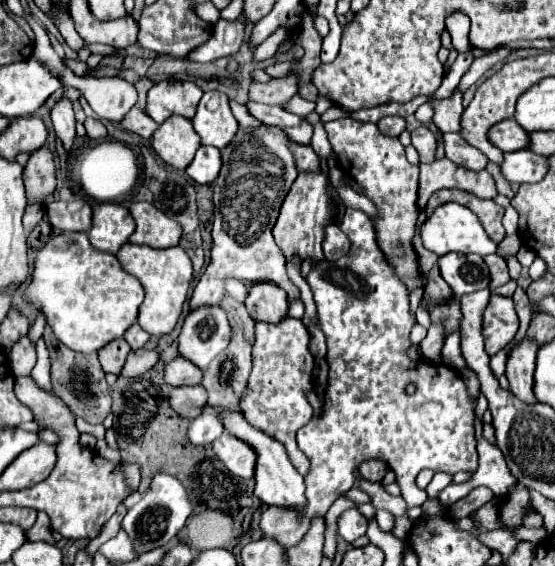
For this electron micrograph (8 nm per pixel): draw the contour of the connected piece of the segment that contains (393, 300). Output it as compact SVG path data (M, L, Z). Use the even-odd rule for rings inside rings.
M346 209L346 215L340 223L340 229L346 233L346 237L350 239L352 247L350 251L340 257L338 261L318 261L310 273L306 275L306 283L310 285L312 293L314 293L314 301L316 301L316 307L318 307L318 317L320 317L320 329L324 331L326 335L326 345L328 345L328 355L326 355L326 361L330 365L330 387L326 391L326 397L324 397L324 413L320 415L320 419L312 419L308 425L304 425L300 431L298 431L298 447L306 453L306 457L310 459L310 473L306 475L306 507L304 511L298 513L298 509L290 509L290 507L264 507L262 511L262 517L260 517L260 529L262 529L262 535L264 537L270 537L274 541L278 541L284 549L296 545L310 529L310 523L314 517L324 517L328 507L342 495L346 493L348 489L354 487L354 469L366 461L366 459L382 459L390 465L390 469L396 473L396 479L398 479L398 485L402 489L402 497L406 501L408 507L420 507L424 500L427 500L428 496L425 490L418 489L416 483L414 483L414 477L418 475L420 469L432 469L432 471L444 471L444 473L458 473L458 471L470 471L474 473L476 467L478 467L478 451L476 451L476 437L474 437L474 407L476 407L476 399L466 391L466 383L462 381L460 373L454 371L452 367L446 367L446 365L432 365L428 359L408 359L406 357L406 349L410 347L410 329L414 325L412 317L410 317L410 303L408 303L408 289L404 289L404 285L400 285L400 281L396 281L396 277L392 277L392 269L388 269L388 263L384 261L384 255L376 249L376 237L372 233L372 221L366 213L362 211L356 211L356 209ZM414 383L416 385L416 391L414 395L408 395L406 393L406 385Z

